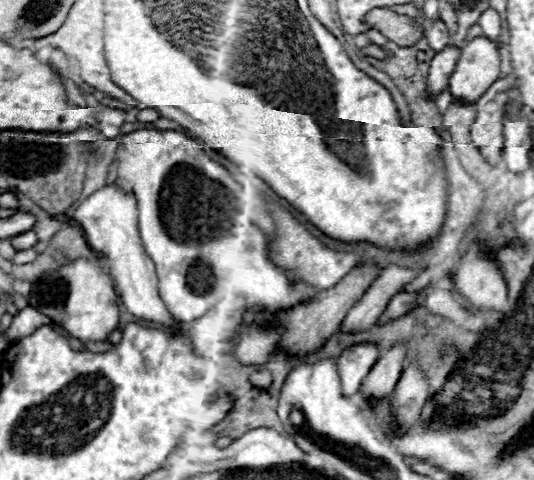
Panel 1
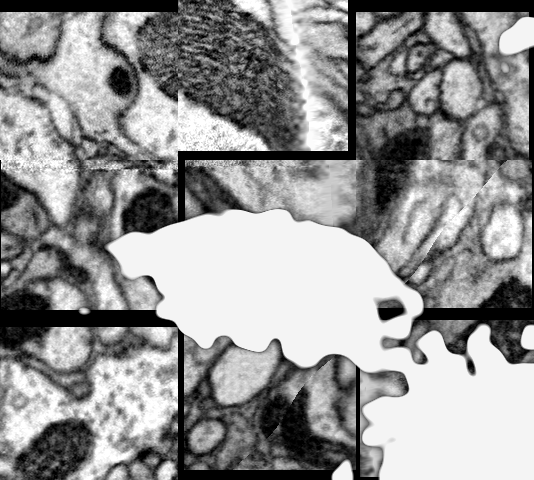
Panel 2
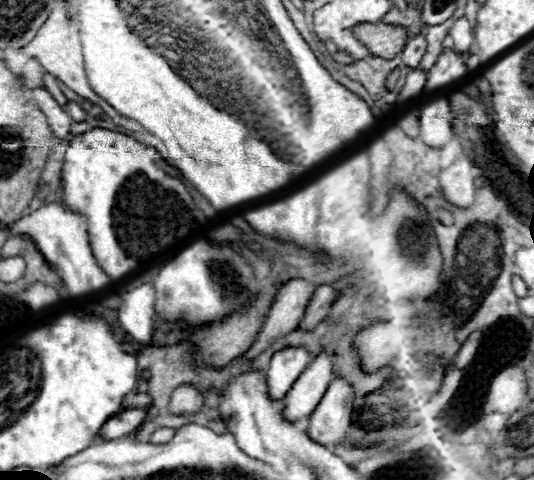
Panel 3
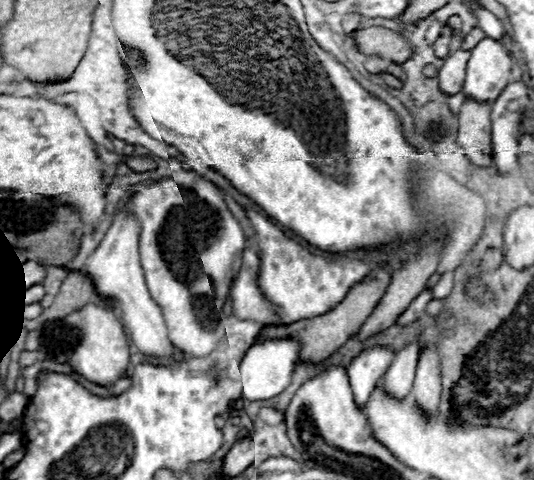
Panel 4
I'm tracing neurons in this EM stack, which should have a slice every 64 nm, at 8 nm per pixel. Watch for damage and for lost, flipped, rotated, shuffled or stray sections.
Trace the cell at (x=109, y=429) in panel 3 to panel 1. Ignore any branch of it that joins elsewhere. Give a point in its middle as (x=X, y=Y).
(x=210, y=417)

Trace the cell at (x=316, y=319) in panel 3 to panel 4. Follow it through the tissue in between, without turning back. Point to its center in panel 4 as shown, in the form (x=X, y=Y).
(x=417, y=310)

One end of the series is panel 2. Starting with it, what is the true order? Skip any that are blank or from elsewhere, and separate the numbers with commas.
2, 4, 1, 3

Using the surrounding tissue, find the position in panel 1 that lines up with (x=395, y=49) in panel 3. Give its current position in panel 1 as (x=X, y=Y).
(x=422, y=34)

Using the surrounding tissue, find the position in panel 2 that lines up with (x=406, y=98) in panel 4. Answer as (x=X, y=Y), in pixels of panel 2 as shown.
(x=375, y=117)

